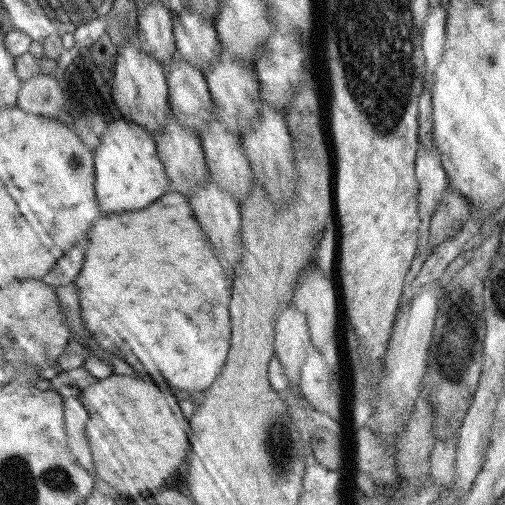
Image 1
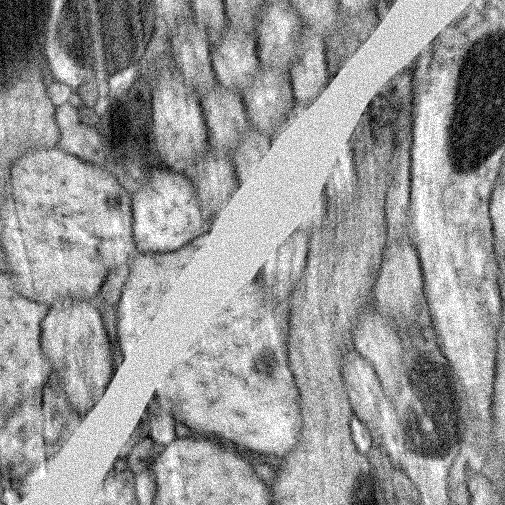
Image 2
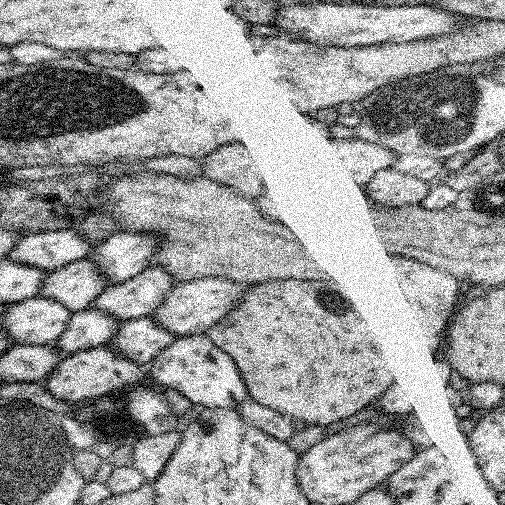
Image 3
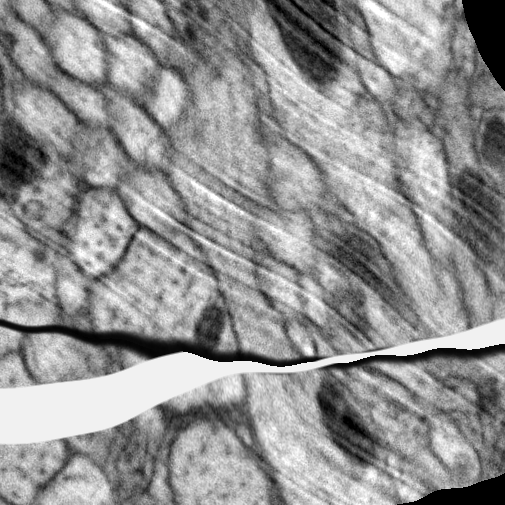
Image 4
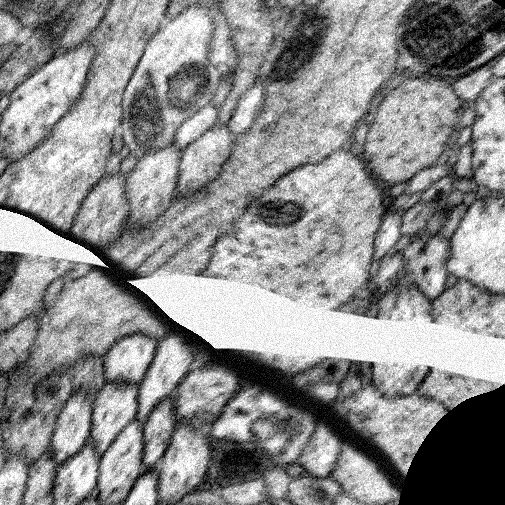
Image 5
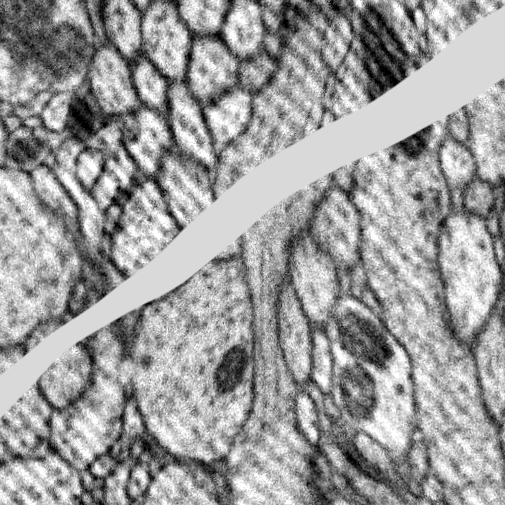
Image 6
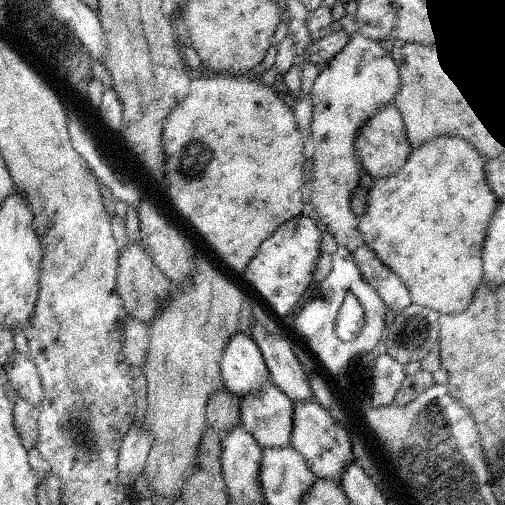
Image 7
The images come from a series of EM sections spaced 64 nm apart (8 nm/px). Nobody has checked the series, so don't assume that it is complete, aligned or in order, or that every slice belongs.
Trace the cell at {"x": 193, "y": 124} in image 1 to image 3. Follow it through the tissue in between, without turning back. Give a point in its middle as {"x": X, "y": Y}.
{"x": 87, "y": 327}

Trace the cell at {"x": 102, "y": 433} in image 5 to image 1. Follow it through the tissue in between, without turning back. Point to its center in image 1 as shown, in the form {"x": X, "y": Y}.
{"x": 233, "y": 88}

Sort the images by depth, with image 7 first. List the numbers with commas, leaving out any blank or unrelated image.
7, 6, 5, 4, 3, 2, 1

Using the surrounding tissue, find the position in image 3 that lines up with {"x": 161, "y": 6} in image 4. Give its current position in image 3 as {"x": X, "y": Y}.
{"x": 31, "y": 235}

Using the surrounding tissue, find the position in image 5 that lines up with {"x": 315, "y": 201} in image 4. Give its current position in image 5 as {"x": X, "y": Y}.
{"x": 118, "y": 169}

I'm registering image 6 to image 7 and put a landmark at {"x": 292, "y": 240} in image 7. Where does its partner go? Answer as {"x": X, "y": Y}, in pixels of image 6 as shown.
{"x": 138, "y": 254}

